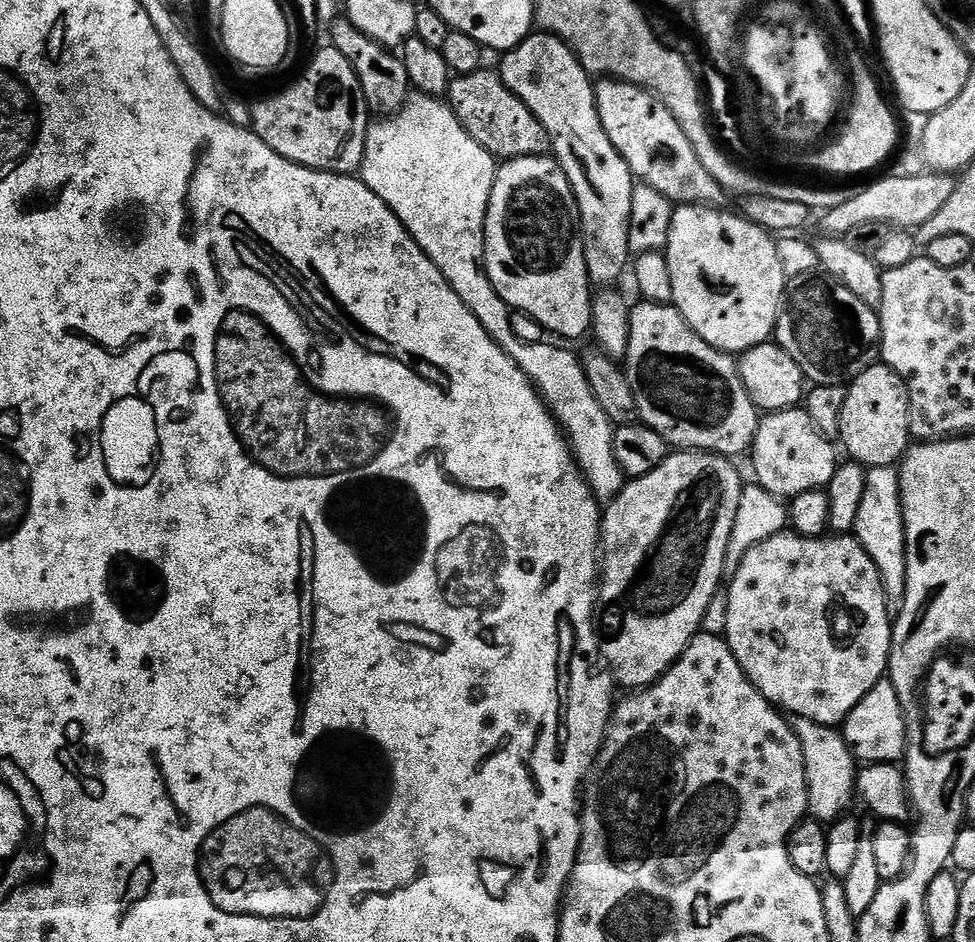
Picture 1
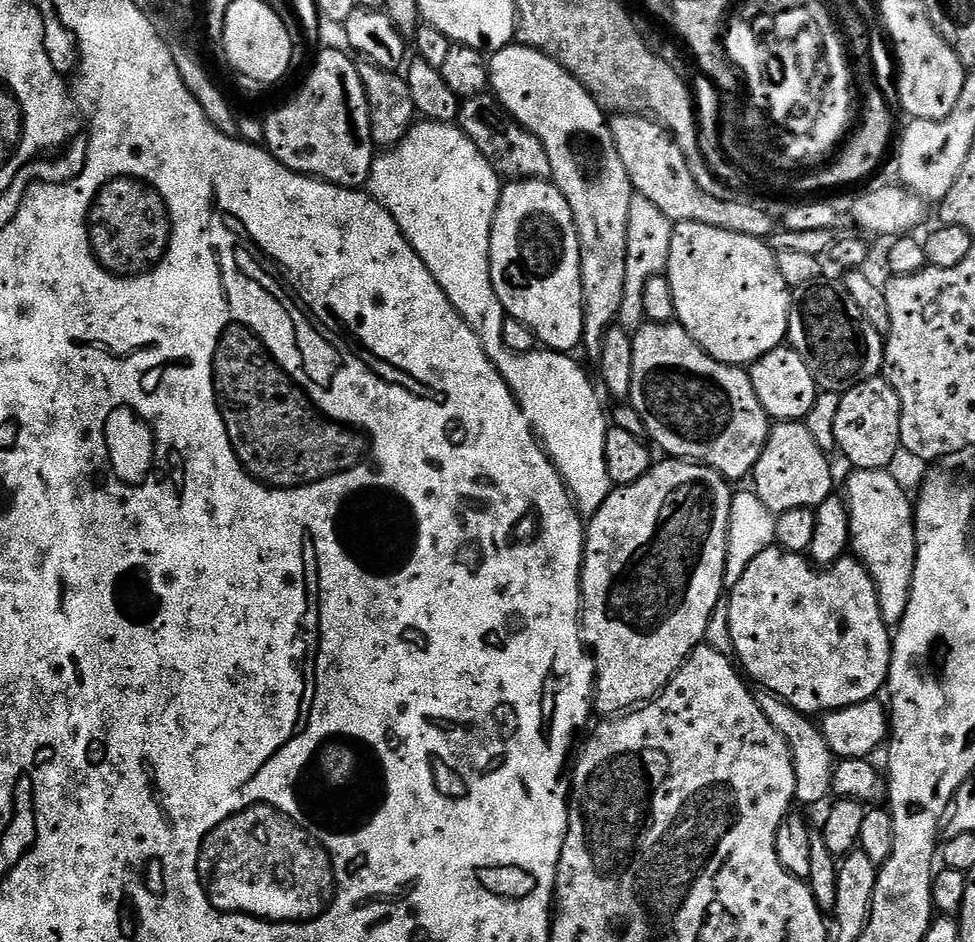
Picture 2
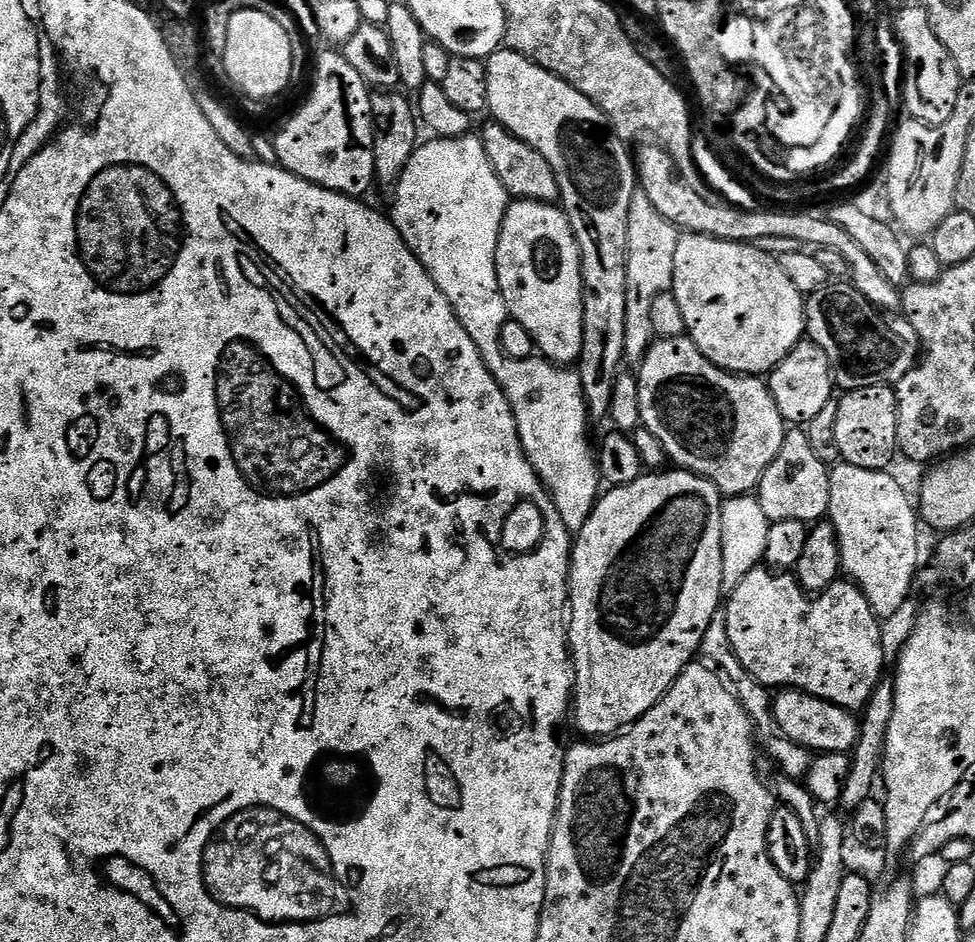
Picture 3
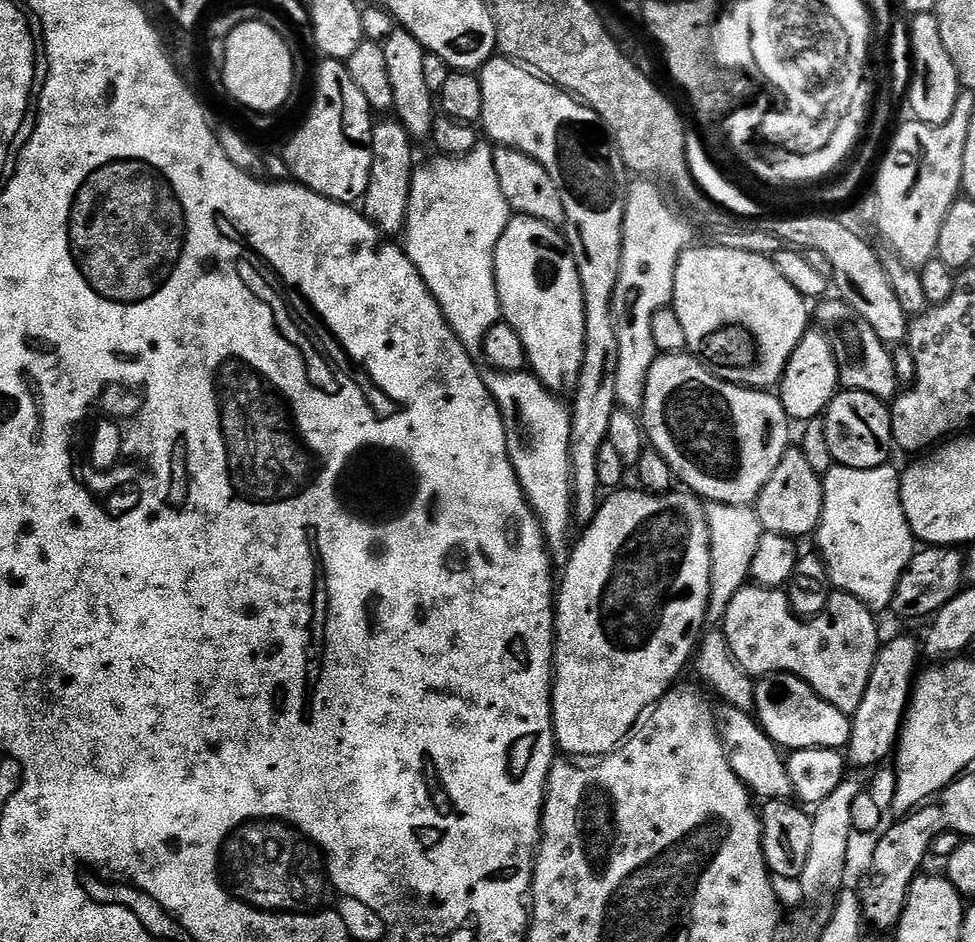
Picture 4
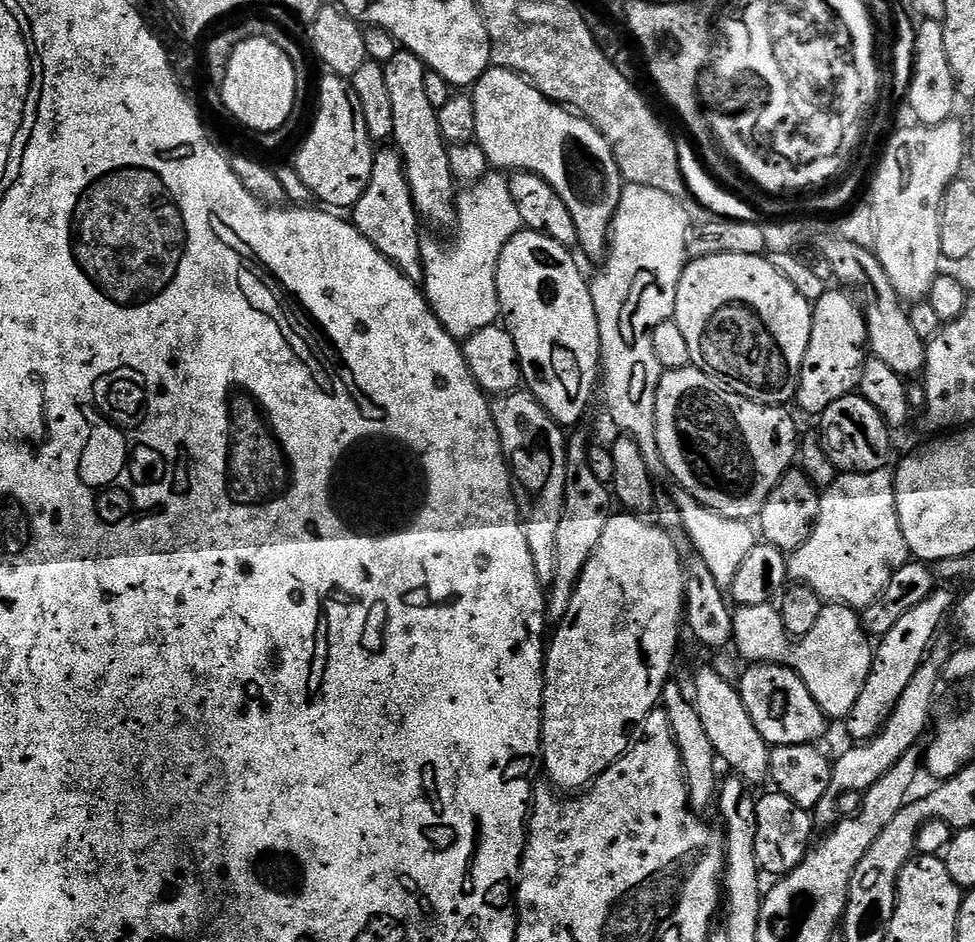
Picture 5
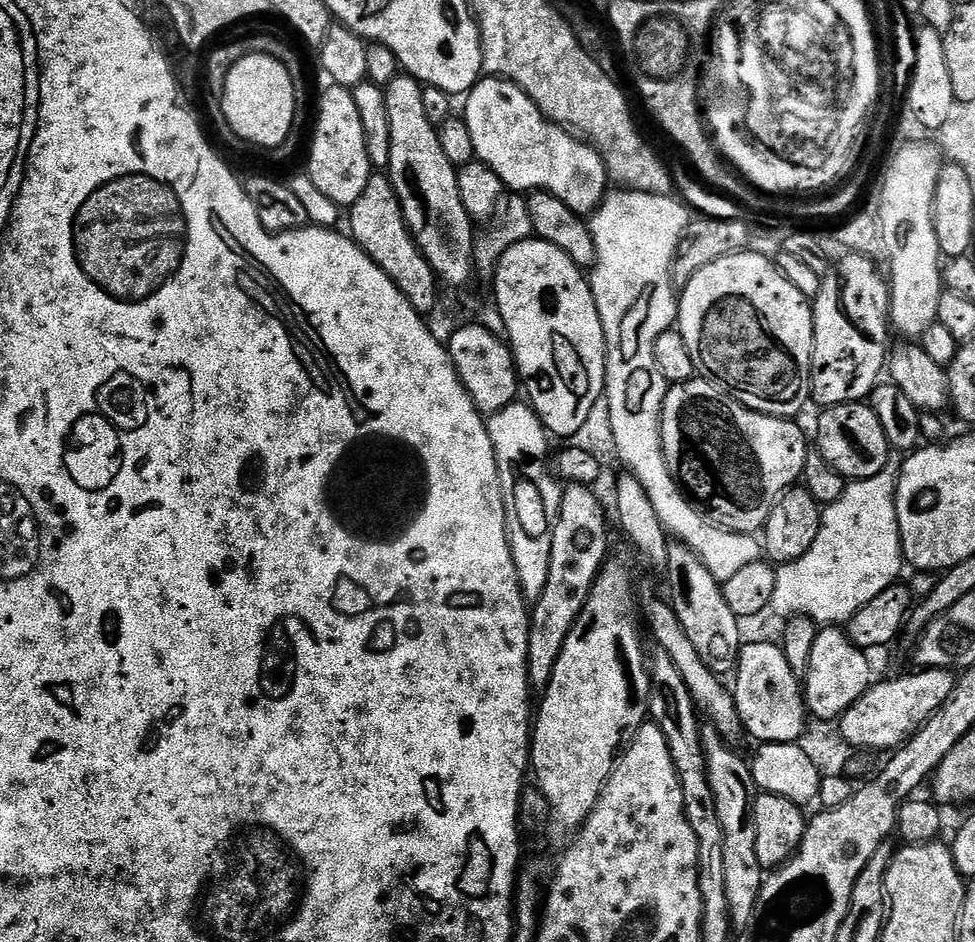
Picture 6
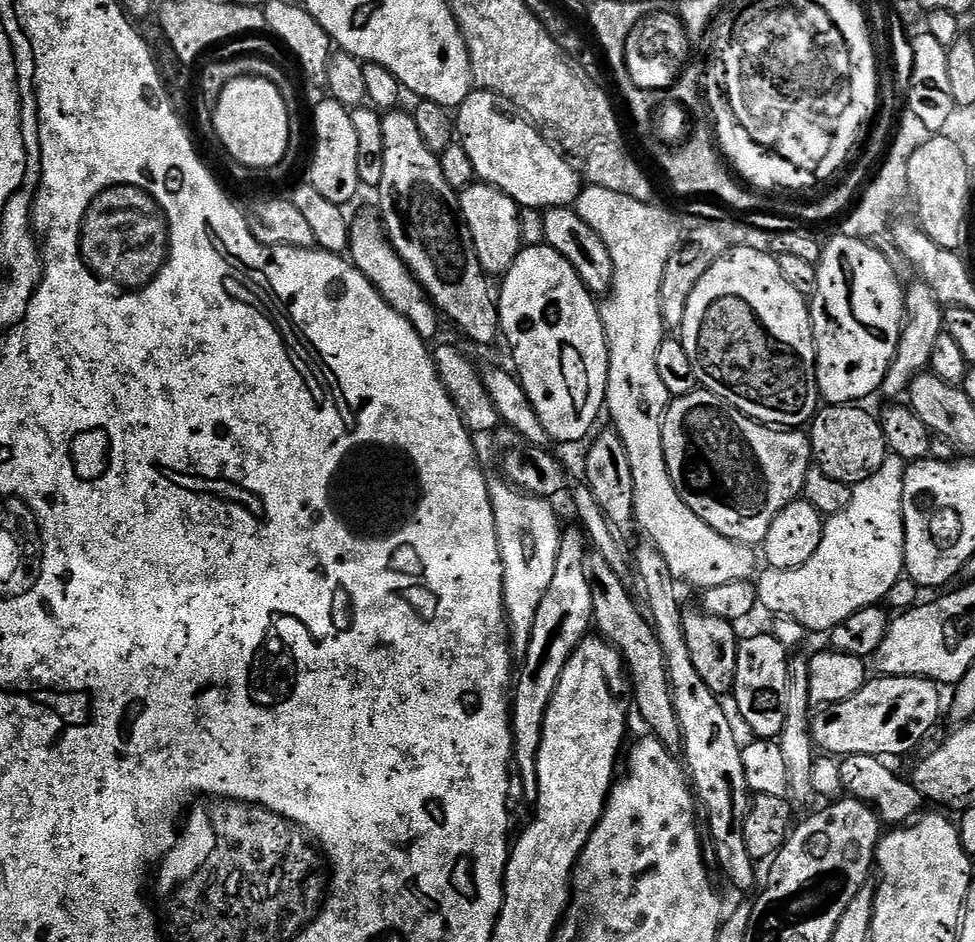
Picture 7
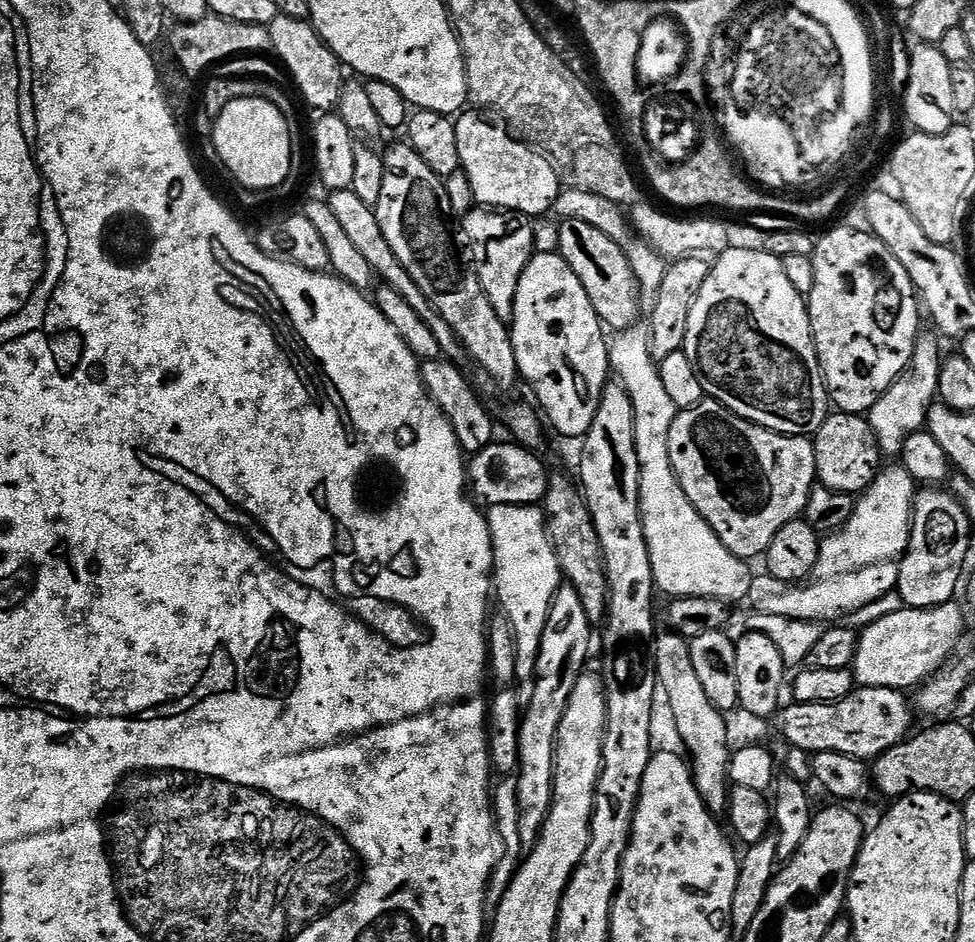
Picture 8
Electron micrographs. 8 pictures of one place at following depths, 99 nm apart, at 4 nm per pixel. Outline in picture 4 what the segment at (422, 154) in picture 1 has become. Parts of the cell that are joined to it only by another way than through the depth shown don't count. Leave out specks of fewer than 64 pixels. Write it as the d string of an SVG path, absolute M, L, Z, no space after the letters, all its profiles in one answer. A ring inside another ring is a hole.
M480 142L467 156L440 154L435 157L437 160L432 160L421 168L419 165L412 173L410 198L402 233L405 254L410 258L410 262L414 262L430 294L434 294L448 325L452 327L453 334L473 354L481 351L488 331L502 320L496 285L496 247L498 238L502 238L508 221L514 215L506 198L502 198L502 186L498 186L498 174L494 174L492 154L493 149L487 143ZM485 367L482 372L484 385L496 400L502 414L502 422L506 430L506 446L510 454L510 462L516 471L518 482L522 486L528 504L540 520L544 538L548 545L548 555L552 557L553 565L563 566L568 562L570 539L568 535L574 529L572 518L572 467L568 461L570 446L570 422L572 414L567 403L564 404L557 393L548 389L531 371L497 372L494 368Z

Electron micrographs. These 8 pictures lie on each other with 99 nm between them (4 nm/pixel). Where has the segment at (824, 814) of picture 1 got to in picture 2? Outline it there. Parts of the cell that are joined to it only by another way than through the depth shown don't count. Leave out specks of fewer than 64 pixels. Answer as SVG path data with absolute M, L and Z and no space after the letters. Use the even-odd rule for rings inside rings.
M763 690L755 693L758 706L762 708L762 714L766 714L766 718L770 718L770 726L774 726L774 730L778 730L778 734L782 734L786 738L786 742L792 751L794 758L794 778L796 779L796 800L804 804L820 804L832 792L832 774L834 771L834 757L830 746L826 742L823 731L819 727L816 728L811 724L809 717L805 713L800 712L792 705L781 700L779 696L773 696L771 692Z

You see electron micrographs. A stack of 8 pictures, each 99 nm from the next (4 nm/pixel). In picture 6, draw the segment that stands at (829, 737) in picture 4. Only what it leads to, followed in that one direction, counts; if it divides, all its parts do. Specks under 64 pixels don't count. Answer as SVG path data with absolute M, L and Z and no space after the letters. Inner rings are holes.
M779 644L743 645L735 665L734 695L739 723L756 742L795 744L806 725L806 696L801 681L790 670Z

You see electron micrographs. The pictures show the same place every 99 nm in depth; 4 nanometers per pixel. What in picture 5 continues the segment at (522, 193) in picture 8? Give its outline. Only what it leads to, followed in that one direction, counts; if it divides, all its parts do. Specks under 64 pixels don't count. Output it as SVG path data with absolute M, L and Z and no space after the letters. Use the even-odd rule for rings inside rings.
M489 67L476 81L471 97L474 102L474 118L478 118L475 143L486 154L489 165L496 170L533 172L550 182L550 186L558 190L558 198L566 202L574 217L579 251L584 251L592 260L603 261L608 250L612 219L618 210L618 202L626 183L618 170L610 142L606 142L604 135L589 120L565 105L548 100L530 81L510 68Z

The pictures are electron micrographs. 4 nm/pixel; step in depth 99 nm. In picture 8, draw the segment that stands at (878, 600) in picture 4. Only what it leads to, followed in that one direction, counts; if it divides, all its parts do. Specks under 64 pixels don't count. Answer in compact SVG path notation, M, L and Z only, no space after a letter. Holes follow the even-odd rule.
M903 463L889 464L892 464L889 468L888 465L881 467L872 484L859 493L854 514L850 514L850 522L846 522L846 526L821 539L818 562L803 582L787 584L784 580L775 580L767 574L753 575L747 599L747 603L752 604L753 613L817 622L840 622L852 612L877 602L887 592L895 589L900 562L904 559L904 554L908 550L908 539L912 536L912 506L916 503L918 481L912 477L910 470L904 468Z

